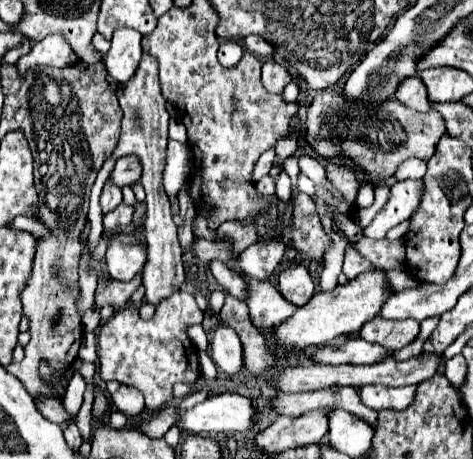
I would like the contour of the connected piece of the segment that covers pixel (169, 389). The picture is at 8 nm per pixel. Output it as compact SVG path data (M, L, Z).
M177 292L157 306L151 320L141 320L137 306L117 310L99 330L99 370L101 380L117 380L121 384L137 388L145 396L145 408L161 410L173 400L173 384L197 382L201 376L197 348L187 336L187 328L201 324L203 312L195 304L195 298L185 292Z

